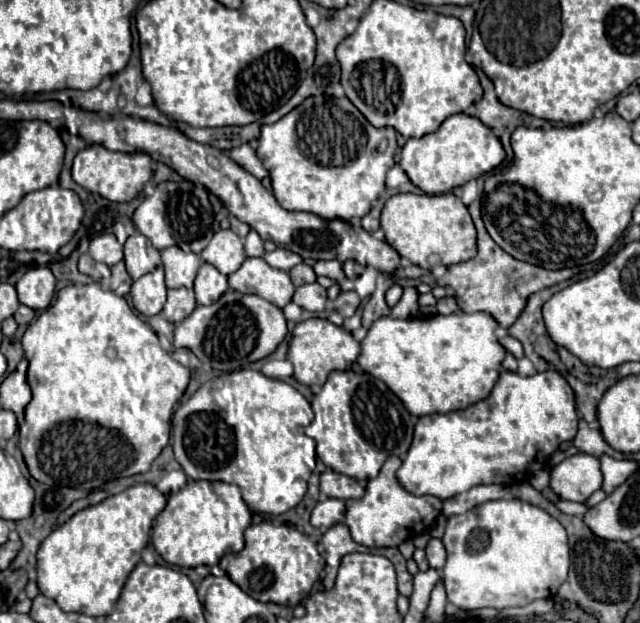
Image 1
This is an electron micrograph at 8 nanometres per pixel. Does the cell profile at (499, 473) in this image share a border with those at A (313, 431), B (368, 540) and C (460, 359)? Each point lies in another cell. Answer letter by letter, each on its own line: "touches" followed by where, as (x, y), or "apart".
A: touches (411, 440)
B: touches (412, 492)
C: touches (468, 405)

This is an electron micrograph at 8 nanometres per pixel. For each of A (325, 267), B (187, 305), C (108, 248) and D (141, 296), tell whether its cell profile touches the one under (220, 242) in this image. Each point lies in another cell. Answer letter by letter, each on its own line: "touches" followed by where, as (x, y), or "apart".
A: apart
B: apart
C: apart
D: apart

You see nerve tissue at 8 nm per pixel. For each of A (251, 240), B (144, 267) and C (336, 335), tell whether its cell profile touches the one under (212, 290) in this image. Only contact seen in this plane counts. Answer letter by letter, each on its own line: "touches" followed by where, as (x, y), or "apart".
A: apart
B: apart
C: apart

